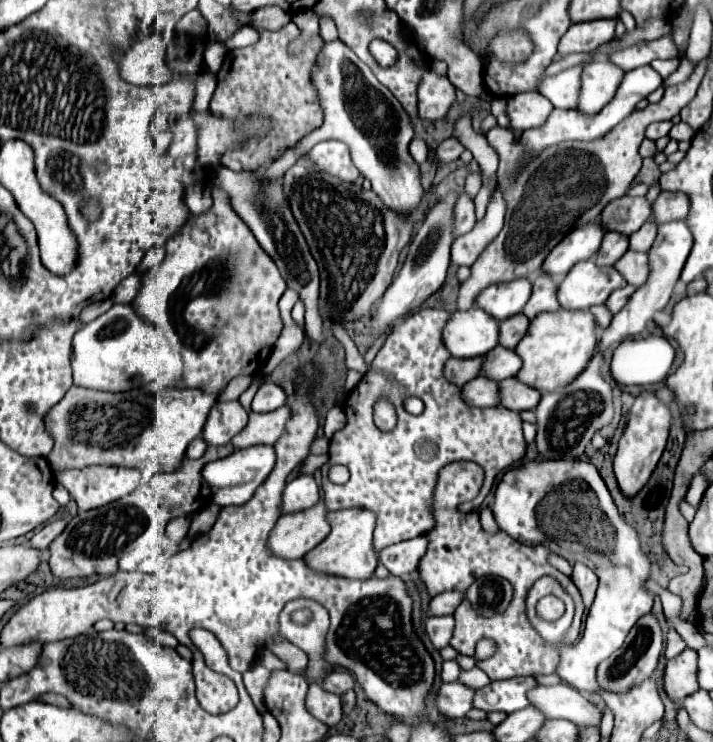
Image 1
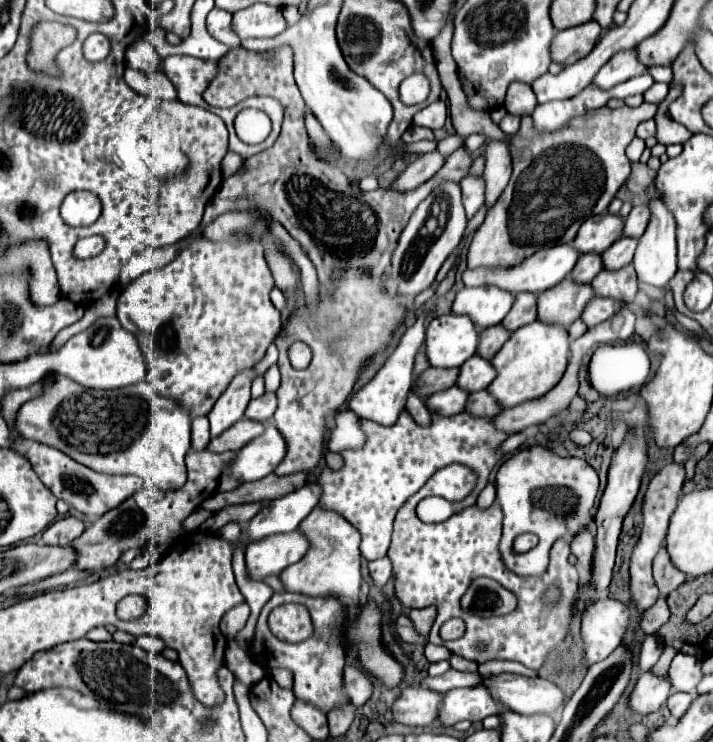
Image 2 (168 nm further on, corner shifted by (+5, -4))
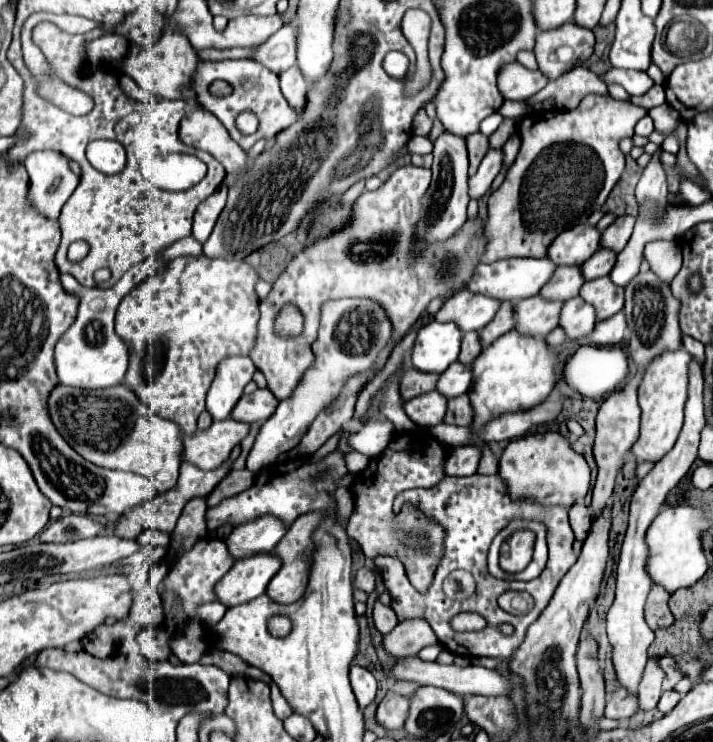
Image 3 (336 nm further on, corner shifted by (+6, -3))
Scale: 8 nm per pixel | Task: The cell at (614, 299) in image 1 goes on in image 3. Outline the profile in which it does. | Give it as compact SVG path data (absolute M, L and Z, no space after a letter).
M580 296L564 302L564 310L560 310L560 328L566 332L568 340L580 340L594 330L596 310L586 304Z

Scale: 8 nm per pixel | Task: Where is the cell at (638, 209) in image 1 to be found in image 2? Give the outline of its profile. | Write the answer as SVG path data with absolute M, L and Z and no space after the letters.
M595 215L595 217L589 217L575 241L573 241L573 247L577 247L577 251L583 251L583 253L603 253L605 249L609 249L621 235L623 235L623 227L625 227L625 219L621 215Z

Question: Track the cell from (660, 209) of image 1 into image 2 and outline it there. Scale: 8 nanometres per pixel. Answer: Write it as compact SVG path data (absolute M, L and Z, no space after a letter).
M637 205L637 207L633 207L633 211L625 219L623 235L639 239L645 233L645 227L649 225L649 215L651 215L649 205Z

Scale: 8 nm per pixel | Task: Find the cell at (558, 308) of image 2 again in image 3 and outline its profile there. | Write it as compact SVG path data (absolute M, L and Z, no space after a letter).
M540 296L518 300L514 330L534 338L544 338L550 330L558 326L560 308L562 302L546 302Z

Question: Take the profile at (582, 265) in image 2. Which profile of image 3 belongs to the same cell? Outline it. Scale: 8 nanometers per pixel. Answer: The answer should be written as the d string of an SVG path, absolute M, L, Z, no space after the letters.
M558 266L556 274L552 274L548 280L548 286L540 290L540 296L548 298L550 302L566 302L568 298L578 296L582 284L584 278L578 266Z

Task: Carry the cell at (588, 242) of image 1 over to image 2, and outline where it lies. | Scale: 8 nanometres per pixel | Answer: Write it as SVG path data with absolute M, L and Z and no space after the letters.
M555 245L547 247L545 251L537 251L537 255L531 255L517 267L495 267L495 269L475 269L475 271L463 271L463 283L465 287L479 287L479 285L497 285L505 291L511 293L521 293L521 291L531 291L531 293L541 293L553 285L557 285L561 279L565 279L573 267L577 265L579 251L573 245Z

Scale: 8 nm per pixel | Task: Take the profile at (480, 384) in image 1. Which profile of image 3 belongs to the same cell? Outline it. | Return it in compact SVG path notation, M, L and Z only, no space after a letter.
M434 390L434 392L428 392L424 396L416 396L408 402L404 402L404 412L408 414L408 418L414 424L424 426L424 428L432 428L444 420L446 402L448 400Z

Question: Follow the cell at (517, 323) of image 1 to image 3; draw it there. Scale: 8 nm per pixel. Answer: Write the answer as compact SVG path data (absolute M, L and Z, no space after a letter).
M466 332L462 336L462 348L460 348L460 358L458 362L464 362L466 366L472 364L476 360L476 356L482 352L482 346L480 346L480 338L478 338L478 332Z

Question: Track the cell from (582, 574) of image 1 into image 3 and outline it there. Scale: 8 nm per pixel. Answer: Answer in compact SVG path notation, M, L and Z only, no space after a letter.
M576 502L576 506L570 506L568 514L570 514L570 526L572 526L576 538L578 538L578 540L586 538L588 526L592 526L592 516L588 514L584 502Z

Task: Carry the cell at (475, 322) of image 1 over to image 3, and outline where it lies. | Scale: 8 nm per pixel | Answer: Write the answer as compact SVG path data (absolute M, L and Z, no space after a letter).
M430 320L428 324L424 324L418 330L418 336L414 340L414 348L412 348L412 364L416 370L420 372L434 372L434 374L442 374L452 362L458 360L460 354L460 338L462 332L458 330L458 326L454 322L436 322Z

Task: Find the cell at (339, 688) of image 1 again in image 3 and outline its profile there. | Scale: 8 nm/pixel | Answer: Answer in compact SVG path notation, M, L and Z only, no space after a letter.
M352 664L350 682L352 682L352 690L356 694L356 700L358 700L360 708L366 708L376 696L376 678L372 676L370 670L366 670L358 664Z

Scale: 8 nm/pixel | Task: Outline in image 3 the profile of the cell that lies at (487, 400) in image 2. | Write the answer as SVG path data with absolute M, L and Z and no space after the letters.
M458 396L448 400L448 410L444 416L444 424L454 424L454 426L468 426L472 424L472 406L468 396Z

